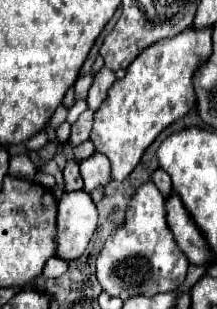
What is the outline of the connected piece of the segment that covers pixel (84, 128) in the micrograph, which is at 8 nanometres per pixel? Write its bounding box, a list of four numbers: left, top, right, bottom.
[69,110,93,146]

